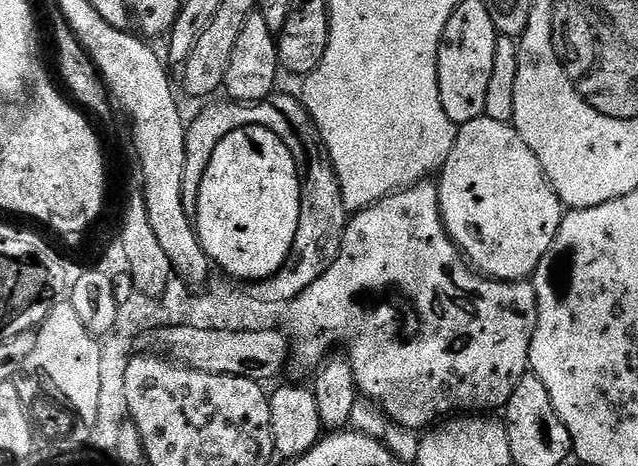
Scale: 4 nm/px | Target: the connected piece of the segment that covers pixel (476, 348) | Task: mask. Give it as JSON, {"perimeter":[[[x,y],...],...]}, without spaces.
{"perimeter":[[[431,183],[410,185],[400,193],[390,193],[387,197],[382,197],[367,209],[358,210],[347,222],[336,262],[317,278],[312,286],[305,288],[305,291],[291,300],[285,309],[285,329],[289,334],[289,347],[293,352],[294,364],[296,361],[299,365],[318,366],[332,352],[330,349],[334,345],[347,345],[345,353],[353,367],[355,383],[359,386],[360,394],[364,398],[376,401],[391,416],[390,420],[394,424],[416,431],[427,431],[452,415],[487,415],[497,411],[493,409],[506,410],[517,383],[521,383],[521,379],[528,376],[531,340],[536,327],[537,295],[534,284],[527,279],[497,281],[494,277],[485,277],[472,268],[463,254],[456,250],[447,234],[447,228],[443,226],[443,216],[439,210],[439,191]]]}

